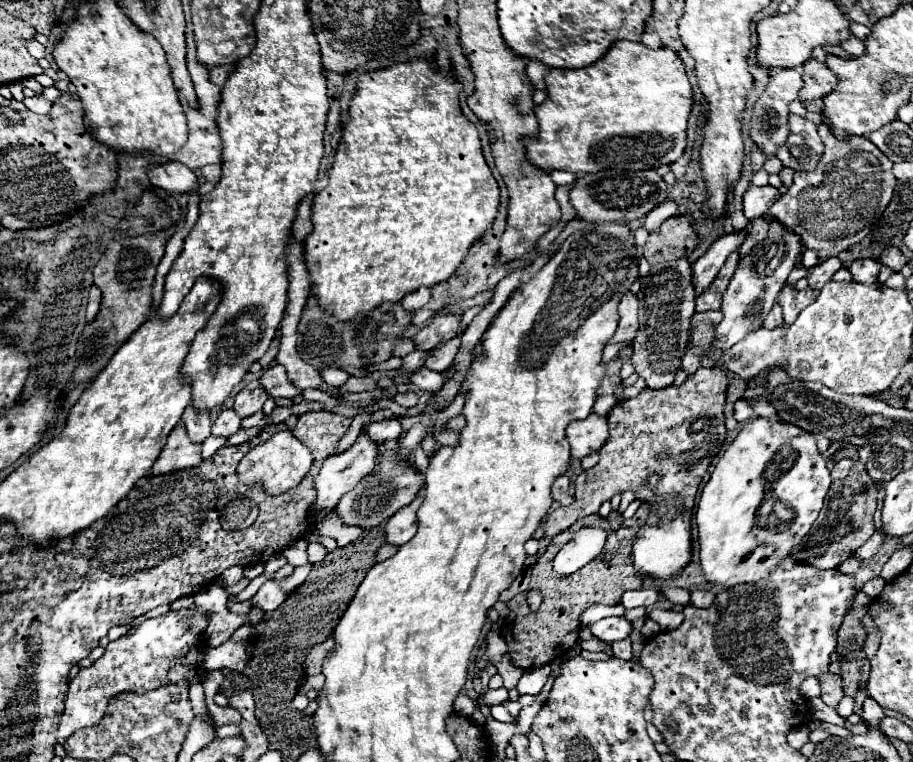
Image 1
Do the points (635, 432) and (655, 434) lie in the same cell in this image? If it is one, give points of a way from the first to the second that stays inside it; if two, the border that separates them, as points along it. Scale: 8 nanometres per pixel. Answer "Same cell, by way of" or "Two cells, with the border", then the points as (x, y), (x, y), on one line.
Same cell, by way of (647, 423), (656, 432)

